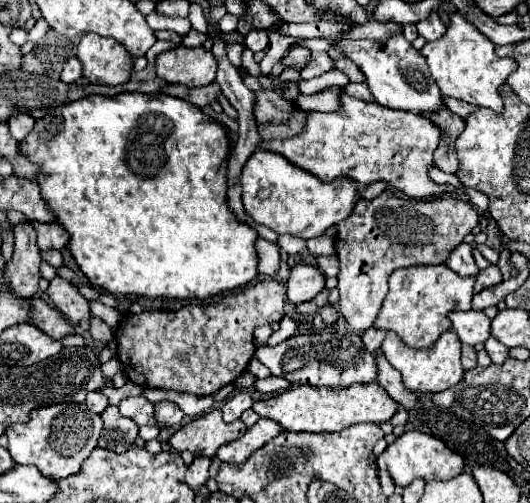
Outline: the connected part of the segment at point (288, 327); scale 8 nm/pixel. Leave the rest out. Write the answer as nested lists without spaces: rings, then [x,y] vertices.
[[[285,315],[281,321],[279,321],[279,329],[267,339],[267,343],[265,345],[279,345],[281,341],[285,341],[285,339],[289,339],[289,337],[293,337],[295,333],[297,333],[297,321],[291,317],[291,315]]]

